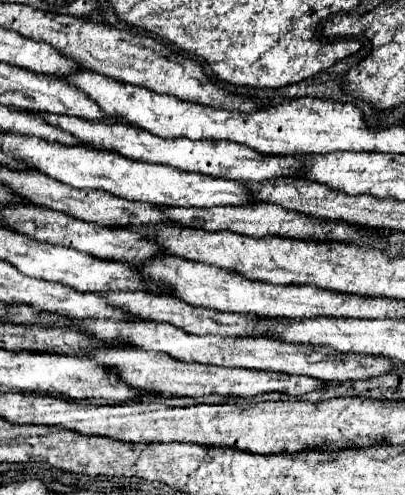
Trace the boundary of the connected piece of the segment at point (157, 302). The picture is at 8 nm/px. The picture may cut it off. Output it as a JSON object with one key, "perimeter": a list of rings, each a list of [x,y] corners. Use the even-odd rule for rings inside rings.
{"perimeter":[[[103,293],[107,301],[113,301],[113,305],[123,305],[129,313],[135,313],[139,319],[149,319],[149,321],[165,321],[171,323],[185,333],[193,335],[219,335],[219,337],[257,337],[255,333],[255,323],[259,315],[241,315],[241,313],[229,313],[229,311],[215,311],[215,309],[205,309],[205,307],[195,307],[189,305],[181,299],[175,297],[159,297],[155,293]]]}

